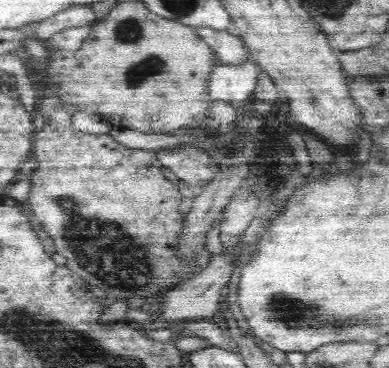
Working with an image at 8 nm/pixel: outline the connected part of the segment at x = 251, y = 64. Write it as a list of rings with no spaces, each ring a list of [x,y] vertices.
[[[251,56],[236,65],[217,62],[214,65],[216,67],[210,69],[209,97],[231,102],[236,108],[252,97],[259,82],[258,76],[264,73],[264,68]]]

